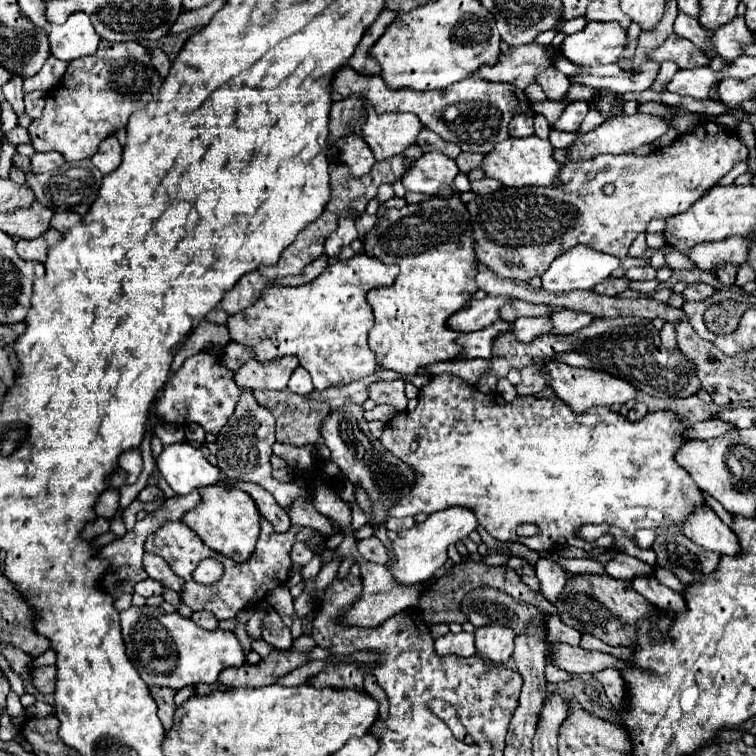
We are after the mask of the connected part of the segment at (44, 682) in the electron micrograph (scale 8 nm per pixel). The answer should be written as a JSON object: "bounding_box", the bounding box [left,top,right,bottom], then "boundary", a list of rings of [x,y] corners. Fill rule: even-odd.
{"bounding_box":[33,667,57,693],"boundary":[[[37,667],[33,673],[33,683],[41,693],[53,693],[57,681],[55,667]]]}

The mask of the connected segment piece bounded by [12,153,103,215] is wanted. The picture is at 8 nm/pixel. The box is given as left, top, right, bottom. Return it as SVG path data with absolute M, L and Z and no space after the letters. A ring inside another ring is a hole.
M19 153L13 156L12 163L17 167L21 167L21 171L25 173L27 185L33 189L37 201L41 205L53 209L55 213L73 211L73 213L85 215L89 211L89 207L93 205L93 201L97 199L101 179L103 179L99 169L95 169L89 159L85 159L83 163L67 163L61 169L55 169L55 171L49 171L49 173L29 173L29 158L19 155Z

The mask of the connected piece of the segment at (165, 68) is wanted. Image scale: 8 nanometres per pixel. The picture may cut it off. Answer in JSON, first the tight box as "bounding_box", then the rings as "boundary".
{"bounding_box":[151,49,171,79],"boundary":[[[151,49],[151,55],[153,55],[153,67],[155,67],[155,69],[159,71],[159,75],[165,79],[167,73],[169,73],[169,69],[171,69],[171,61],[169,61],[167,53],[161,51],[161,49]]]}

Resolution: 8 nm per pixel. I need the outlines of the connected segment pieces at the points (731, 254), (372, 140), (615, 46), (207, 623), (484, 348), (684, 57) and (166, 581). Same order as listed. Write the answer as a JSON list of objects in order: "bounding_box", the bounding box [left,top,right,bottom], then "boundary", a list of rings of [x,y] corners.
[{"bounding_box":[685,237,747,271],"boundary":[[[729,237],[719,243],[701,243],[691,251],[685,251],[691,261],[703,271],[715,271],[721,263],[745,263],[747,261],[747,239]]]},{"bounding_box":[361,107,425,161],"boundary":[[[367,107],[367,121],[363,123],[361,133],[375,159],[383,161],[403,153],[409,145],[415,145],[421,129],[425,129],[425,125],[417,121],[415,113],[375,115],[375,111]]]},{"bounding_box":[561,23,627,67],"boundary":[[[587,23],[583,31],[567,35],[561,51],[583,67],[617,63],[627,49],[627,31],[617,23]]]},{"bounding_box":[191,611,217,629],"boundary":[[[197,611],[197,613],[193,613],[191,615],[191,619],[199,625],[199,627],[203,627],[203,629],[217,629],[217,617],[213,617],[213,613],[209,613],[209,611]]]},{"bounding_box":[457,319,511,359],"boundary":[[[499,319],[489,329],[481,329],[477,333],[463,333],[463,335],[459,335],[457,343],[463,347],[463,353],[457,359],[475,359],[475,357],[489,359],[495,337],[501,335],[501,333],[507,333],[509,329],[511,329],[511,325],[507,321]]]},{"bounding_box":[649,33,709,69],"boundary":[[[671,33],[659,49],[653,51],[649,59],[655,61],[677,61],[679,69],[695,69],[709,65],[709,57],[699,51],[691,41],[685,41],[685,37],[679,37],[677,33]]]},{"bounding_box":[143,552,185,593],"boundary":[[[145,552],[143,565],[149,577],[159,581],[163,586],[181,593],[185,589],[185,579],[177,577],[168,563],[161,557]]]}]

